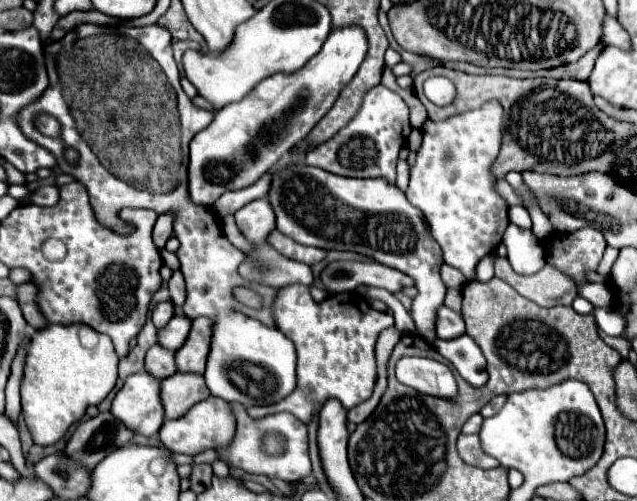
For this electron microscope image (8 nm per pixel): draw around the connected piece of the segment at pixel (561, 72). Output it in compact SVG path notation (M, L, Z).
M597 44L593 50L589 50L583 58L579 58L577 62L573 64L563 64L563 66L557 66L557 68L549 68L547 70L547 76L549 78L571 78L571 80L587 80L591 76L591 58L595 58L597 54L603 52L603 44Z

